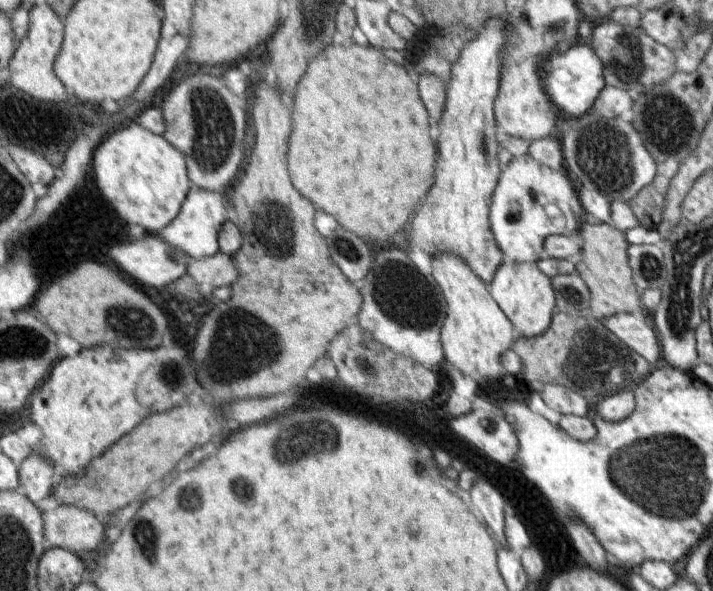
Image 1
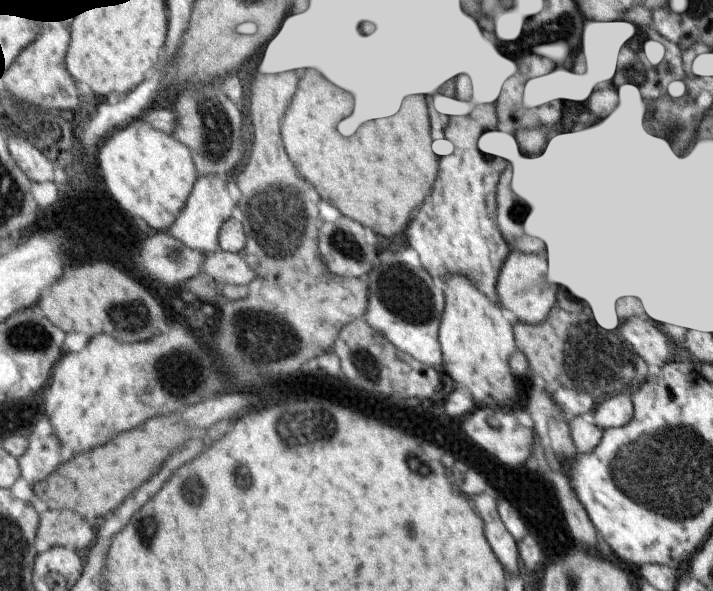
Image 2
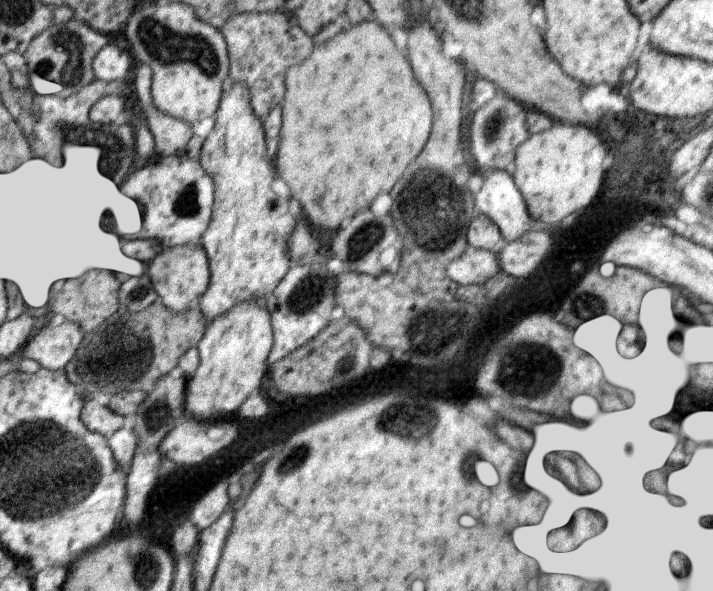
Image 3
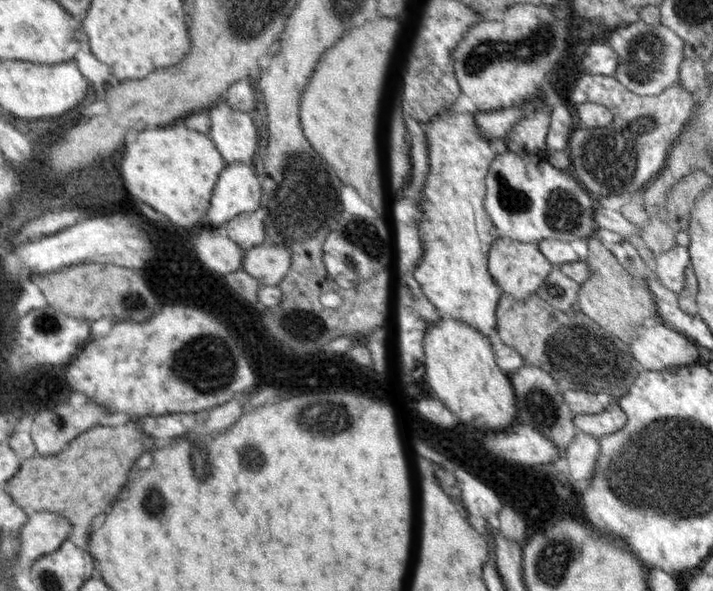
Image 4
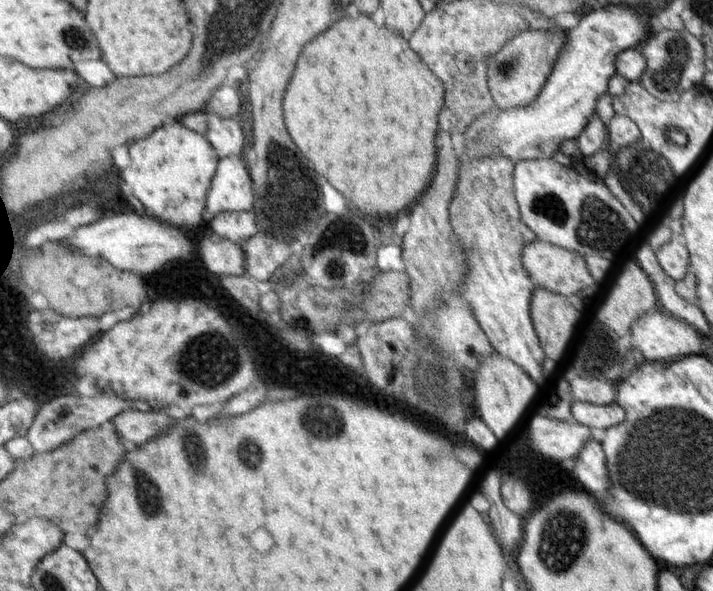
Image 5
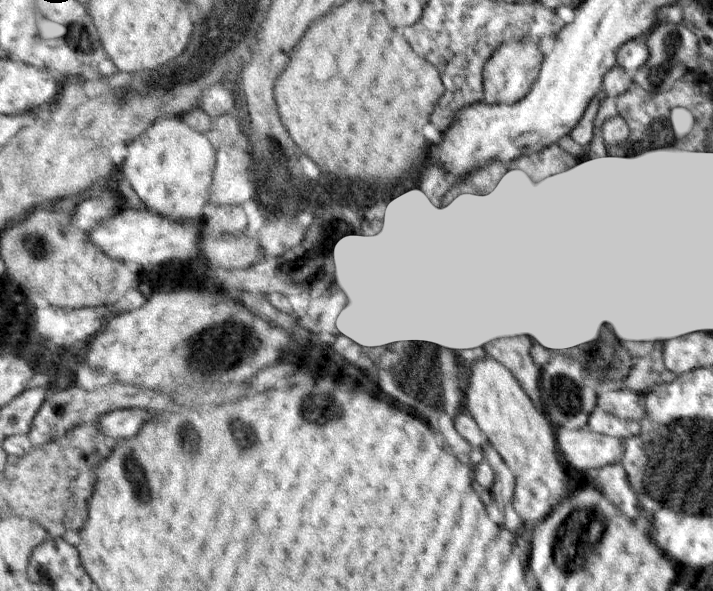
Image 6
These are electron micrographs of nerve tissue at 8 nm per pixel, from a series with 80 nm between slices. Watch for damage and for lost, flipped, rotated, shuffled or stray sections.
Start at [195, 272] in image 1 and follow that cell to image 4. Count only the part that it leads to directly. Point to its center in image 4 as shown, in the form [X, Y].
[271, 263]

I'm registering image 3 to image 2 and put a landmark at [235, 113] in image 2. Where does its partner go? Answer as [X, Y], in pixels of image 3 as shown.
[477, 113]

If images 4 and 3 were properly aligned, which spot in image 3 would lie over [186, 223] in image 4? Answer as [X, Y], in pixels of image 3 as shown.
[540, 222]

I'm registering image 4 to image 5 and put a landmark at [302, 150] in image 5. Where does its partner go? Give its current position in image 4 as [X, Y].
[319, 147]

